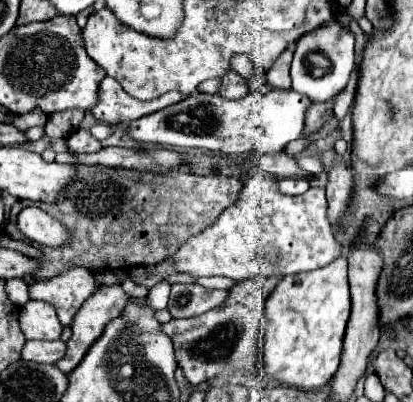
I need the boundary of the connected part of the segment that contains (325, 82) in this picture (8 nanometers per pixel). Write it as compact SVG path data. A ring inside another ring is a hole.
M335 21L335 23L329 23L313 33L307 33L305 37L301 37L297 41L297 49L295 49L295 57L293 57L293 63L291 63L291 89L295 89L297 93L303 93L307 95L309 99L317 101L317 103L323 103L327 99L331 99L333 95L337 95L349 81L349 73L353 71L353 65L355 65L355 55L353 55L353 45L355 45L355 37L341 29L341 25ZM309 53L321 53L323 57L329 59L329 69L323 77L315 79L311 75L311 65L307 63L307 55Z

